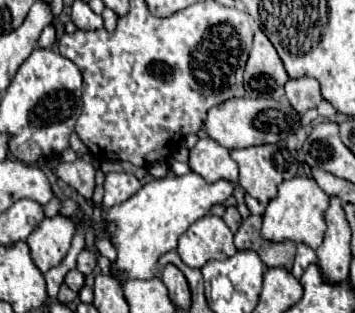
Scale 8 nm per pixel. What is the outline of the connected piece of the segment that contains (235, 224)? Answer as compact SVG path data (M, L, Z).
M227 207L225 215L223 215L223 221L225 221L225 225L227 225L233 233L237 233L237 229L239 229L239 225L241 225L241 215L237 213L235 207Z

